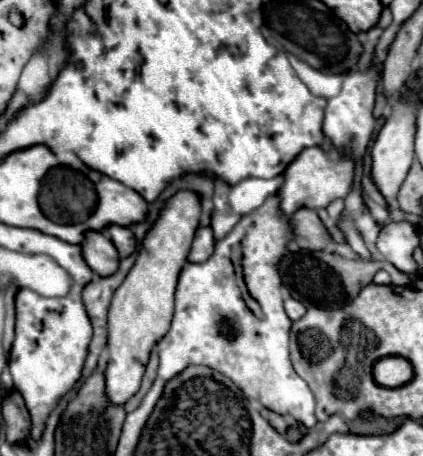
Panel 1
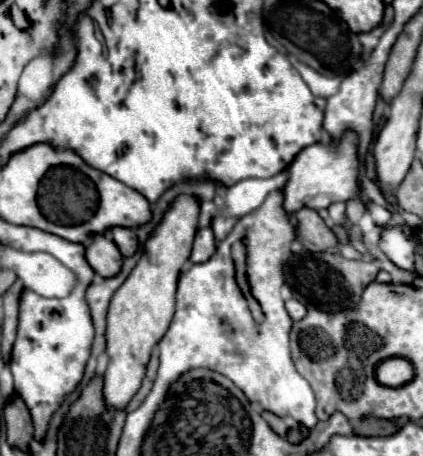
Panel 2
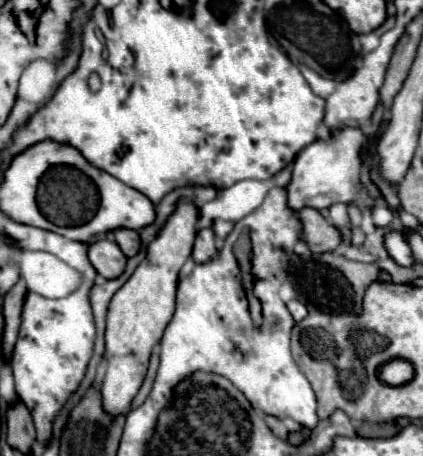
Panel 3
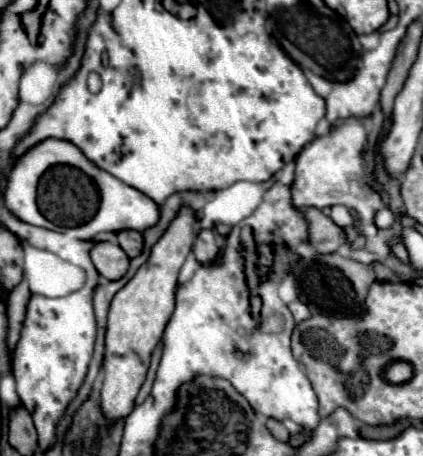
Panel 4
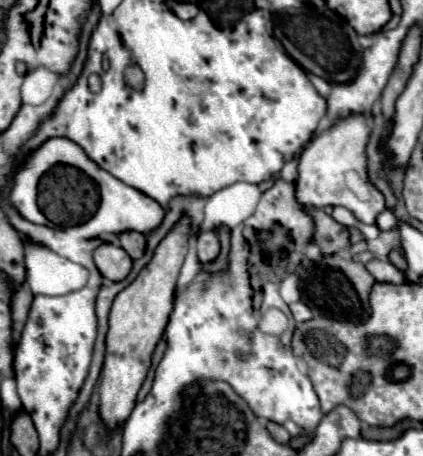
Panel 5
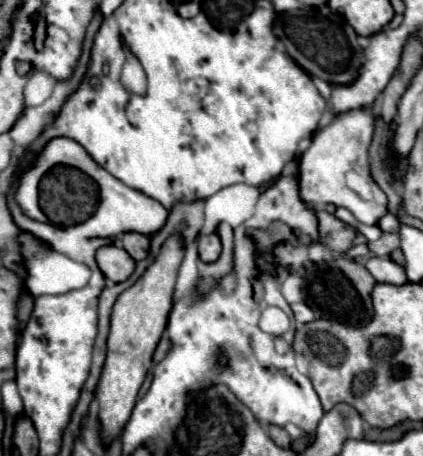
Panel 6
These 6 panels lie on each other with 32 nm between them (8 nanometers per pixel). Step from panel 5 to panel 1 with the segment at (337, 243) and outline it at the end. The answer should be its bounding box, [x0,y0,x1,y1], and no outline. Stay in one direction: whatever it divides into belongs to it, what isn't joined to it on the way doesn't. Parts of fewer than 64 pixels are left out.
[290,208,330,250]

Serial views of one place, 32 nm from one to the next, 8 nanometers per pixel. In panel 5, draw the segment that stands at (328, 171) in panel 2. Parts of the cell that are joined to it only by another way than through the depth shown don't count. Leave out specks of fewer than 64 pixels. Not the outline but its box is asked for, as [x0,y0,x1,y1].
[296,116,386,224]

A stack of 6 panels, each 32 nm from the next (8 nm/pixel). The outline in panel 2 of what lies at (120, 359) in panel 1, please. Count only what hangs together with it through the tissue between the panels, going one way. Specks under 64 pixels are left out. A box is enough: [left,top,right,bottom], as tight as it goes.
[104,194,200,408]

